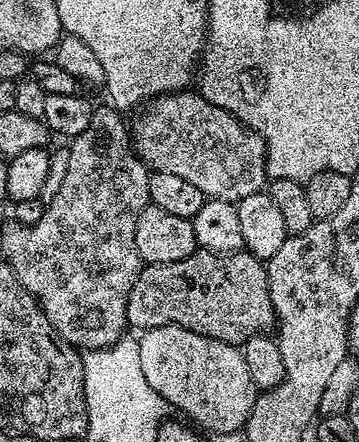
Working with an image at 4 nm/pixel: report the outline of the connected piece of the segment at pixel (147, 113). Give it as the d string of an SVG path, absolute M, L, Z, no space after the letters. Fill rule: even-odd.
M191 89L172 91L170 95L158 95L156 99L150 100L139 113L130 128L131 138L135 154L151 171L174 173L175 176L192 183L195 188L201 189L207 199L224 199L233 204L255 191L264 190L269 179L266 143L260 135L244 127L225 109L213 105L204 95Z

